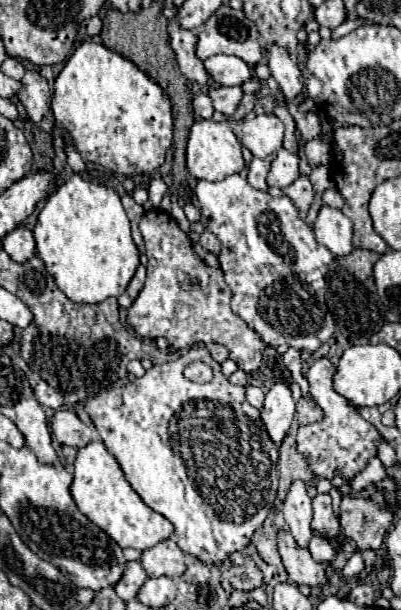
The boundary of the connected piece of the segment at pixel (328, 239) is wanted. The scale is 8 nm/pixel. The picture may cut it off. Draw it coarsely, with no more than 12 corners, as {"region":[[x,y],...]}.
{"region":[[321,206],[315,240],[333,256],[353,252],[353,222]]}

